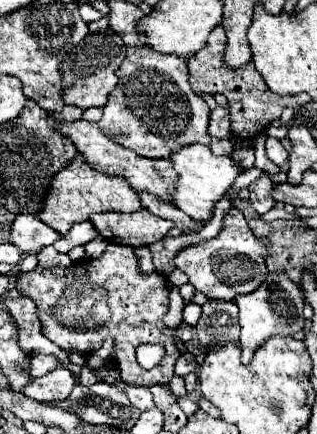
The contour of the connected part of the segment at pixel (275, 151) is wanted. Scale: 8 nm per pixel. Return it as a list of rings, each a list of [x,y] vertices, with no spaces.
[[[267,137],[265,149],[267,149],[267,157],[269,157],[275,165],[283,165],[283,163],[287,161],[287,151],[285,151],[285,147],[281,145],[279,139],[275,139],[275,137]]]

